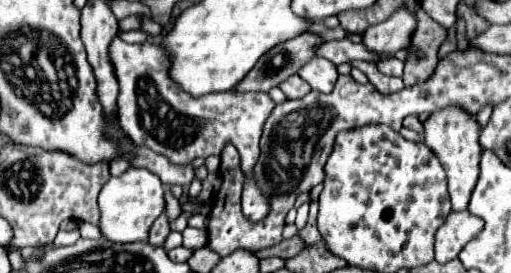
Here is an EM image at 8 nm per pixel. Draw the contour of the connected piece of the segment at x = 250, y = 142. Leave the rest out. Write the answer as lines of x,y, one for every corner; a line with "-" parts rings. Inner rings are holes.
114,37
114,43
110,45
110,59
114,63
118,83
120,83
118,119
120,119
120,127
124,129
124,133
128,137
132,137
134,143
144,145
144,147
152,149
154,153
168,157
168,161
174,165
192,165
194,159
206,159
210,155
220,155
222,149
228,143
232,143
240,153
244,173
246,173
242,191
242,211
252,221
264,219
268,213
268,199
260,193
260,188
252,177
252,167
260,155
258,139
262,135
262,123
268,119
270,111
274,109
274,101
268,97
268,93
228,91
228,93
212,93
212,95
204,95
202,99
194,99
190,95
178,91
178,87
174,87
174,83
170,83
166,51
162,51
160,45
152,45
152,43
130,45
130,43
124,43
120,37

